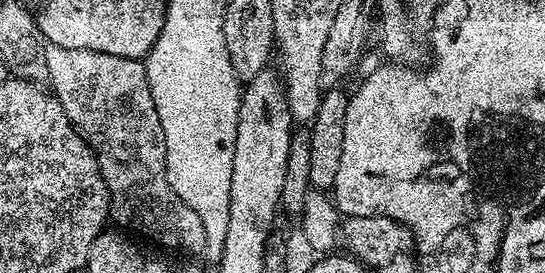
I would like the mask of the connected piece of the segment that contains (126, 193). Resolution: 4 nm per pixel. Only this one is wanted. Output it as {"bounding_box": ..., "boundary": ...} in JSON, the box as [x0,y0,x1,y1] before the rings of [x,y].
{"bounding_box":[46,45,208,255],"boundary":[[[46,45],[46,68],[48,69],[48,82],[50,83],[51,93],[56,95],[56,99],[62,104],[66,116],[72,121],[72,126],[76,129],[81,138],[85,138],[96,153],[96,162],[102,172],[102,180],[108,189],[108,212],[111,221],[117,222],[119,229],[124,232],[131,232],[141,239],[149,238],[152,242],[157,242],[165,251],[177,250],[180,254],[200,254],[203,255],[208,249],[206,244],[206,228],[202,228],[202,220],[198,220],[194,208],[190,208],[170,188],[170,180],[166,176],[166,144],[162,136],[162,120],[158,120],[158,108],[154,108],[154,96],[150,96],[150,80],[146,76],[146,68],[143,61],[139,58],[127,58],[126,56],[110,56],[106,52],[90,52],[82,48],[62,48],[61,46]]]}

